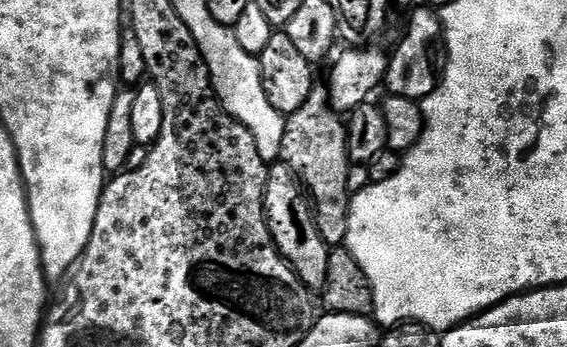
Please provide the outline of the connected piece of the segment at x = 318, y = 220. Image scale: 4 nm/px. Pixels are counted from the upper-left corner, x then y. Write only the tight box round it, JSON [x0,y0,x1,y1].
[279,84,351,248]

